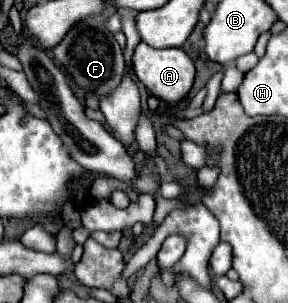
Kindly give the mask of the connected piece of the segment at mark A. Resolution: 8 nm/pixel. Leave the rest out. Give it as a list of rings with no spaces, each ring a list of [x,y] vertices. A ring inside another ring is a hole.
[[[139,43],[135,47],[133,71],[135,71],[137,79],[145,85],[145,89],[153,97],[165,101],[167,105],[175,105],[181,99],[185,99],[187,93],[191,91],[193,79],[195,79],[193,61],[189,59],[189,55],[183,49],[177,49],[177,47],[173,47],[173,49],[153,49],[153,47],[147,47],[147,43]]]

